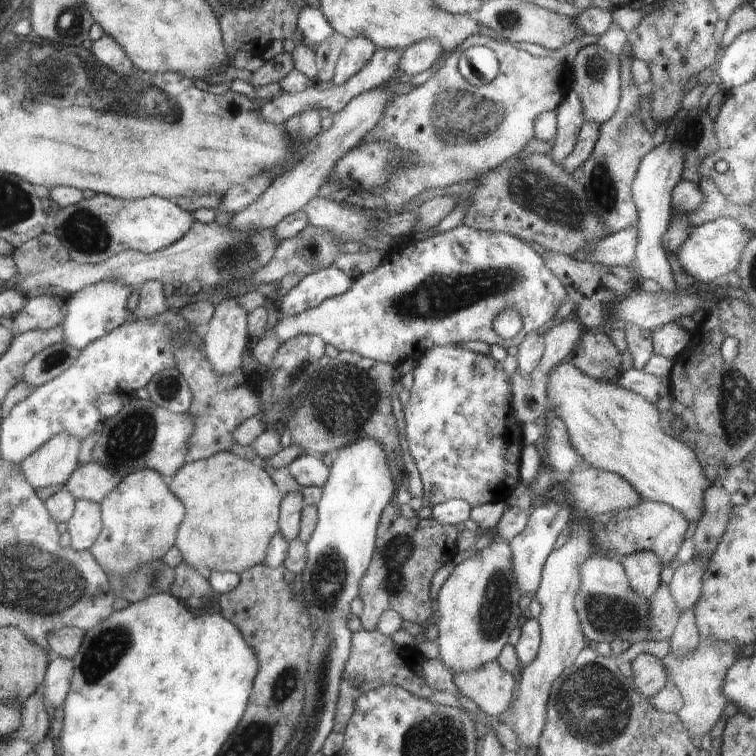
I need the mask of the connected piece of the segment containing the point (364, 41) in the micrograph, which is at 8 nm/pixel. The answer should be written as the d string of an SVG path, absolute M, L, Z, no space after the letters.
M366 37L347 39L337 60L334 76L335 85L343 85L372 58L377 46Z

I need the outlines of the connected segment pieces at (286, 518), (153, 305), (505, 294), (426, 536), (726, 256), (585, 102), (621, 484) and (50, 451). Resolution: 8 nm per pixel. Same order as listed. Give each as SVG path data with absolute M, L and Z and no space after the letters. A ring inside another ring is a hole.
M303 487L283 494L279 510L279 532L289 542L299 536L302 509L305 507Z
M148 280L139 288L140 298L139 306L133 314L129 312L129 320L141 319L149 321L152 318L159 317L168 306L165 303L167 297L163 292L163 284L159 280Z
M462 224L450 231L419 242L416 242L416 240L412 240L412 242L406 240L406 242L402 242L402 252L397 252L397 250L392 247L385 254L380 265L375 268L375 271L371 273L361 273L360 276L354 278L350 290L347 290L341 295L326 299L322 304L305 310L303 313L298 313L296 316L286 317L285 315L280 315L276 326L276 336L278 340L283 343L285 340L299 334L316 335L322 338L325 344L332 344L336 350L350 351L375 361L388 363L396 368L405 358L411 358L417 361L426 350L431 349L432 347L443 347L456 343L468 342L469 340L480 340L489 345L499 344L506 349L510 348L510 346L518 347L528 333L537 331L538 328L542 328L546 322L550 322L550 320L554 318L558 308L560 308L560 306L568 299L569 296L563 282L546 266L543 258L536 250L532 249L529 243L518 237L509 235L508 233L479 231ZM506 309L515 309L518 318L523 319L523 327L520 329L520 332L511 339L502 338L493 327L493 322L497 316Z
M397 502L388 503L377 526L376 550L359 584L360 597L365 606L365 614L361 617L362 628L376 630L379 616L388 609L401 614L403 620L416 624L431 622L435 616L429 593L432 576L458 553L458 534L455 526L445 525L436 519L421 519L416 515L406 518Z
M732 217L708 221L694 228L677 255L688 280L691 282L722 280L729 272L736 271L743 250L751 239L747 230L739 220Z
M584 45L576 54L572 66L571 89L580 97L586 121L594 121L599 126L606 122L618 108L621 89L621 62L600 45Z
M594 467L572 474L562 485L573 499L572 508L590 516L626 510L642 500L619 474Z
M60 433L35 450L21 462L23 473L32 486L62 486L80 465L78 452L81 438L70 433Z

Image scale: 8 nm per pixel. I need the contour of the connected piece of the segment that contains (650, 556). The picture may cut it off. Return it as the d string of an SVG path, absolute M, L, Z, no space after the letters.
M650 551L633 552L623 555L621 563L631 589L634 589L641 597L650 599L661 585L660 571L664 566L658 560L658 555Z

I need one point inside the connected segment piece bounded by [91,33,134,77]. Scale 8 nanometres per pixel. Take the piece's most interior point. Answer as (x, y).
(105, 49)

